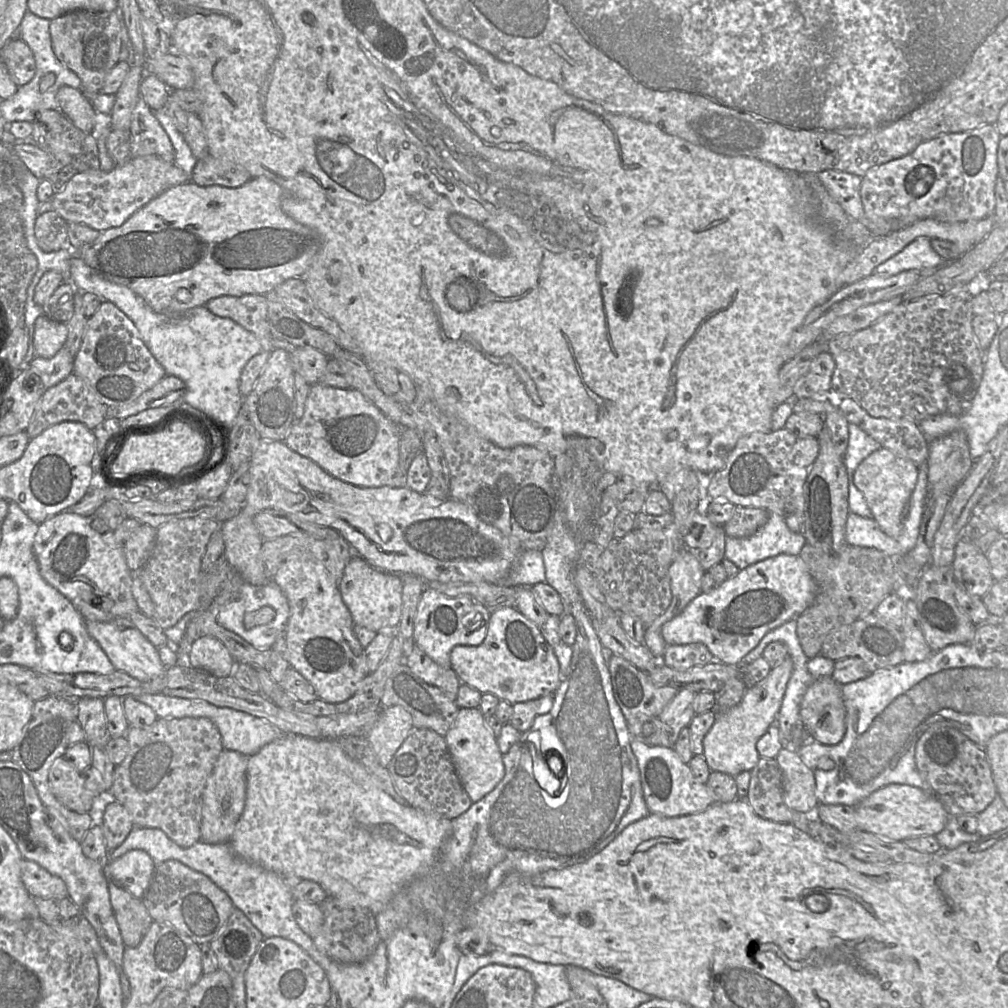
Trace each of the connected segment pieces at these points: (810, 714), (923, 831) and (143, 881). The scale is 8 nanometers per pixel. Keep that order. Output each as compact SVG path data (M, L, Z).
M831 676L814 679L800 704L799 721L811 739L824 745L836 745L846 732L846 710L842 685Z
M890 784L871 793L855 807L858 829L879 837L901 841L918 836L936 835L951 817L935 795L905 784Z
M131 850L104 865L108 882L113 882L136 898L144 896L156 864L143 850Z

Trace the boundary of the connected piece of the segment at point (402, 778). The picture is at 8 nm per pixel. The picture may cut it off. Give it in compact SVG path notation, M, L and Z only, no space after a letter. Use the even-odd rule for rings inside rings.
M413 726L386 769L399 795L427 813L453 820L473 803L456 773L444 736L431 729Z

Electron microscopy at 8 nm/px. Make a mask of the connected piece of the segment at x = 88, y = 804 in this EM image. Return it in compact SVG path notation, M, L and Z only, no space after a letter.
M59 758L49 770L49 785L57 800L77 813L92 811L95 796L86 789L81 772L69 761Z

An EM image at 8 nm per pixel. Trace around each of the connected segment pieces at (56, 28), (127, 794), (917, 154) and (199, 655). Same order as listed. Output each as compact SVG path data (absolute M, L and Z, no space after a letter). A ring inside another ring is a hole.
M69 12L51 21L50 34L56 57L80 78L85 95L94 96L100 93L106 76L120 62L122 38L117 12Z
M204 717L159 718L145 728L130 727L125 737L128 752L123 762L116 766L108 792L127 808L135 826L161 829L179 846L193 846L201 839L202 792L218 756L224 750L216 725Z
M994 125L940 134L900 158L869 169L861 179L860 196L864 209L861 222L874 237L882 237L926 218L953 223L976 221L993 215L995 184L999 176L997 149L1000 138Z
M203 636L196 639L190 647L189 665L204 670L217 677L233 674L235 659L227 648L216 638Z

